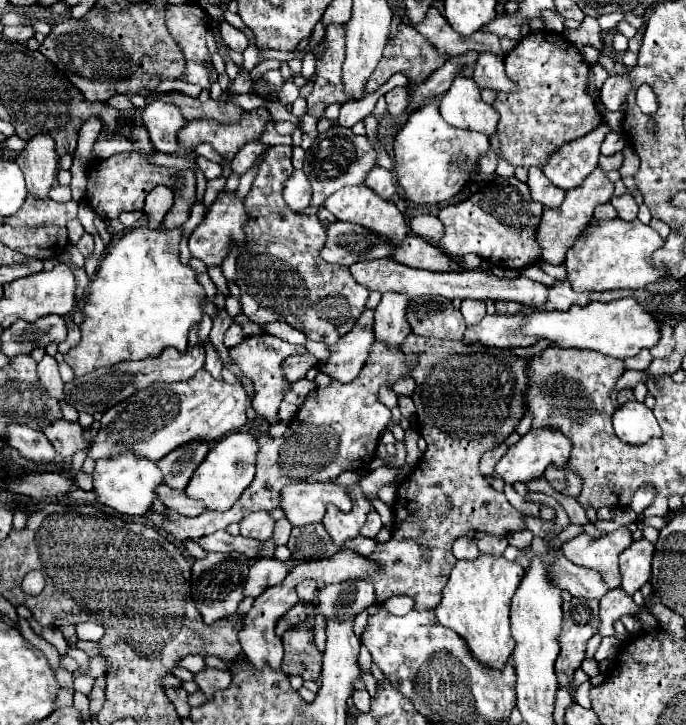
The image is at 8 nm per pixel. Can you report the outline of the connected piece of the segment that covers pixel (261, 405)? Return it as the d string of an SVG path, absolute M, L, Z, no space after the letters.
M258 334L258 336L250 336L250 338L244 338L238 346L230 348L230 356L234 360L234 364L254 382L254 388L256 388L256 396L252 400L252 408L254 412L264 418L268 424L276 424L280 422L278 420L278 406L284 398L282 390L288 386L288 382L284 380L282 376L282 368L280 364L288 358L288 356L294 356L294 354L308 354L308 350L304 346L296 346L296 344L288 344L276 336L270 336L270 334Z

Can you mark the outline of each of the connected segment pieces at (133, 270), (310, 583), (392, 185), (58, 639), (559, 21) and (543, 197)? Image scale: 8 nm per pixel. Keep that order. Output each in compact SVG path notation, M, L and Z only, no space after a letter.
M144 222L142 226L126 232L104 256L96 278L90 282L86 302L82 306L86 320L80 324L82 340L74 346L66 356L66 364L74 370L76 376L84 376L100 366L110 366L120 360L142 360L146 356L158 356L166 346L176 348L178 352L186 352L188 334L192 326L196 326L202 316L202 304L208 300L204 286L198 282L198 272L190 266L180 262L180 240L184 232L182 226L168 230L164 224L158 228L148 228Z
M304 580L302 584L298 584L298 586L296 586L296 590L298 590L298 596L300 596L300 600L302 600L302 602L310 602L310 604L314 604L314 602L316 602L318 586L316 586L316 582L314 582L314 580Z
M374 166L370 170L370 174L366 176L364 180L366 186L374 188L374 192L378 192L380 196L386 196L386 198L392 198L396 194L396 180L394 180L394 174L382 166Z
M44 626L42 628L42 638L44 638L47 642L52 644L59 652L61 656L65 656L67 653L67 649L69 644L64 640L64 637L58 628Z
M544 12L544 22L546 22L546 28L552 30L552 32L562 32L564 30L564 18L556 12Z
M528 168L528 188L536 202L542 202L546 208L558 208L564 200L564 190L550 184L540 168Z

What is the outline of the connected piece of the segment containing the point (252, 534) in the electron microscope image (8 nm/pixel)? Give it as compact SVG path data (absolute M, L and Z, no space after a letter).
M256 510L240 520L240 534L248 536L248 538L256 538L262 542L262 540L272 538L274 524L276 522L268 510Z

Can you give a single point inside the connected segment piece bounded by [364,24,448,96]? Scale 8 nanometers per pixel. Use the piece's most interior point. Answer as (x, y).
(409, 52)

